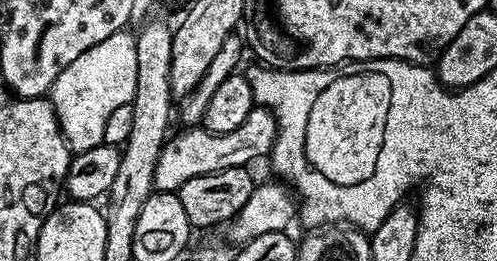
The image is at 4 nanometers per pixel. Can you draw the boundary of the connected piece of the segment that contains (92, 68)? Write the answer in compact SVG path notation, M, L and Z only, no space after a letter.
M126 29L111 33L107 41L99 41L99 45L91 45L87 53L79 53L59 77L55 77L47 98L53 104L61 131L69 142L70 152L76 153L105 143L103 129L107 125L107 117L111 117L119 105L132 103L135 97L135 49L137 37L132 30Z

